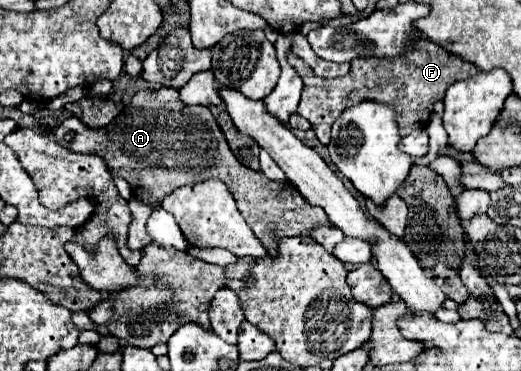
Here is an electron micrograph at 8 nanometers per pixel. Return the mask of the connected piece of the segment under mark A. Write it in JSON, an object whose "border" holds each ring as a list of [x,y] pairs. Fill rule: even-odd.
{"border":[[[174,87],[136,93],[132,103],[108,127],[78,129],[68,149],[100,155],[110,169],[130,183],[132,193],[152,209],[160,207],[160,201],[178,187],[206,179],[224,181],[238,203],[238,211],[272,257],[278,255],[280,239],[296,235],[312,237],[310,233],[316,227],[330,223],[324,209],[310,205],[290,181],[272,181],[260,171],[242,165],[230,151],[210,109],[182,103]]]}

